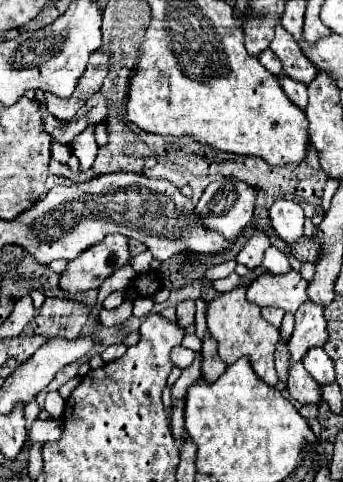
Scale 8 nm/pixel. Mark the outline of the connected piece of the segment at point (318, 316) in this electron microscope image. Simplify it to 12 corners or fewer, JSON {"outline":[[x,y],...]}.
{"outline":[[305,300],[289,338],[291,362],[327,340],[323,306]]}

